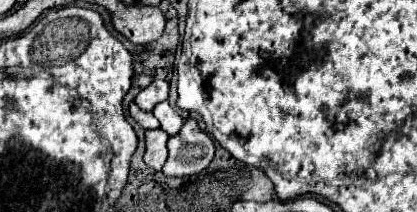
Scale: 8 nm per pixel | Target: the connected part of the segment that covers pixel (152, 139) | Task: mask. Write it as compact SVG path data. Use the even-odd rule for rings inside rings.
M146 130L146 154L144 154L144 162L152 168L152 170L162 170L168 150L166 150L166 142L168 142L168 134L158 130Z

